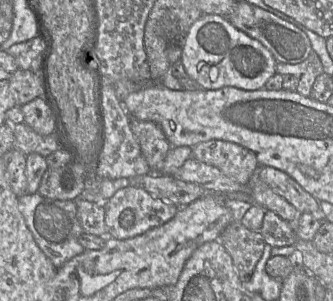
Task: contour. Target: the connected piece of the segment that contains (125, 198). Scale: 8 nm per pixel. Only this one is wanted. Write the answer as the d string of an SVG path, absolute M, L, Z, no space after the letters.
M124 187L116 191L105 203L107 237L125 240L141 235L171 220L176 215L178 209L178 206L160 198L155 198L142 188Z

